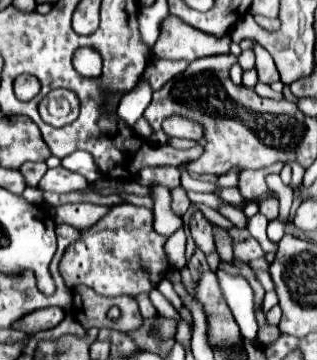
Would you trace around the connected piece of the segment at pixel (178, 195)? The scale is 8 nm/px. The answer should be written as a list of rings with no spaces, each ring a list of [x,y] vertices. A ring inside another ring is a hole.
[[[173,188],[173,190],[171,190],[171,196],[173,196],[173,212],[175,212],[177,216],[183,214],[183,212],[187,210],[187,206],[191,204],[189,198],[187,198],[187,194],[185,194],[181,188]]]

